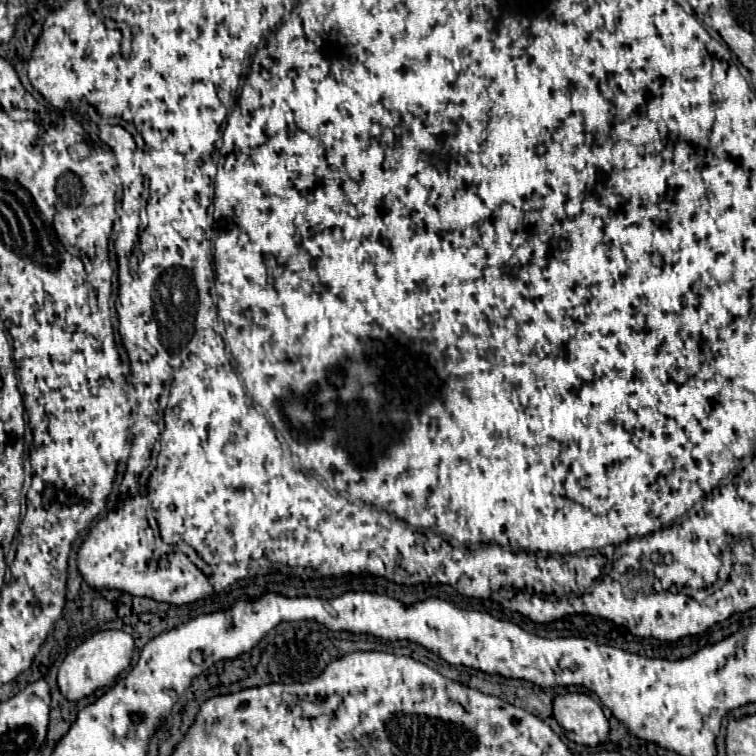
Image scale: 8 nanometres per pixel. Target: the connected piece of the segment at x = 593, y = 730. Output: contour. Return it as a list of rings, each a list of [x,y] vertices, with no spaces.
[[[571,692],[553,700],[553,714],[571,742],[597,746],[609,736],[609,720],[603,708],[587,694]]]

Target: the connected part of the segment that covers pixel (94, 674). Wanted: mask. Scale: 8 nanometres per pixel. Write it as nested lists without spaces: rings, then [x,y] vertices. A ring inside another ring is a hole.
[[[103,630],[85,640],[81,646],[77,646],[73,652],[69,652],[59,666],[57,684],[61,694],[67,700],[81,700],[89,694],[93,694],[99,688],[109,686],[121,672],[125,672],[131,664],[133,656],[133,638],[131,634],[123,630]]]

